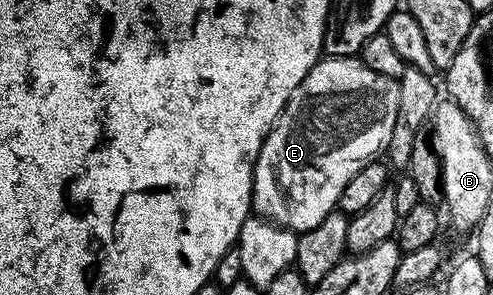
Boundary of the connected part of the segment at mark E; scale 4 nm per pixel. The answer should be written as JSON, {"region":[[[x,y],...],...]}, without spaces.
{"region":[[[359,56],[328,57],[317,61],[284,104],[276,124],[262,143],[252,176],[252,209],[259,216],[302,234],[318,227],[340,204],[342,187],[362,171],[369,161],[387,150],[398,119],[400,87],[397,78],[370,71]]]}

